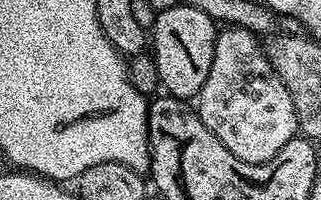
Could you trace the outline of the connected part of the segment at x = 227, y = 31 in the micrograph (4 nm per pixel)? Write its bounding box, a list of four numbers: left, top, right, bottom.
[197,25,299,163]

